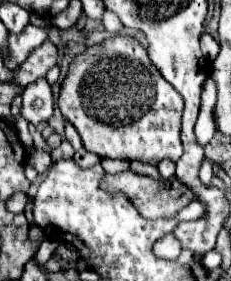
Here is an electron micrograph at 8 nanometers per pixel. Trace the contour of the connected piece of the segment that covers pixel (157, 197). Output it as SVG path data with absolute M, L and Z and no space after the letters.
M124 171L118 175L106 175L102 181L102 187L106 187L108 191L122 191L128 195L128 199L132 201L132 205L138 209L138 213L148 219L148 221L156 221L156 219L174 219L176 213L186 207L190 201L196 199L196 195L192 193L190 187L186 187L184 183L180 183L176 177L166 179L164 183L158 183L150 177L140 177L132 171Z

